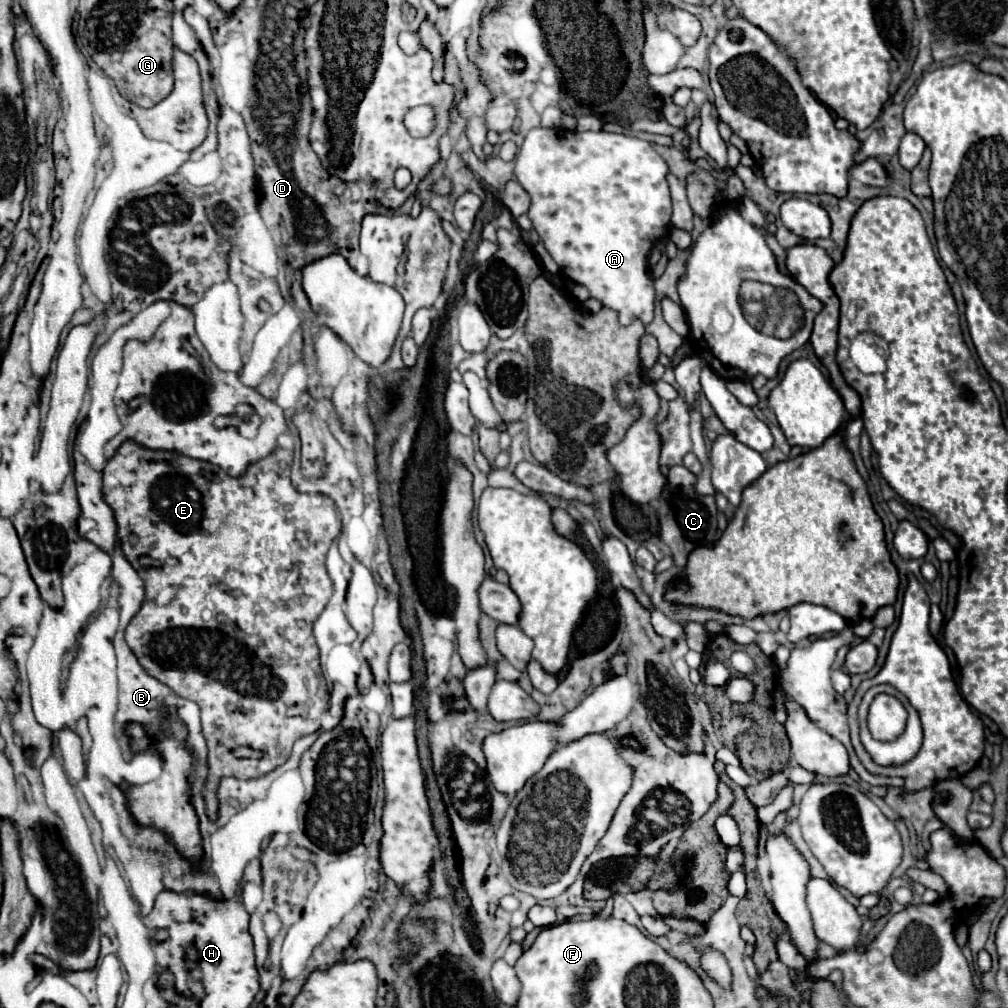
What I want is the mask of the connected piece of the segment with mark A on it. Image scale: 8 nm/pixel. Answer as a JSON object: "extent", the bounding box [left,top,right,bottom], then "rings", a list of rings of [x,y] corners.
{"extent":[514,126,672,326],"rings":[[[538,126],[524,138],[516,156],[514,174],[532,202],[528,218],[560,270],[576,284],[586,286],[602,306],[616,310],[620,324],[628,326],[634,320],[642,320],[644,324],[652,322],[656,294],[648,254],[668,234],[672,216],[670,188],[666,182],[668,166],[652,144],[604,130],[576,132]]]}

